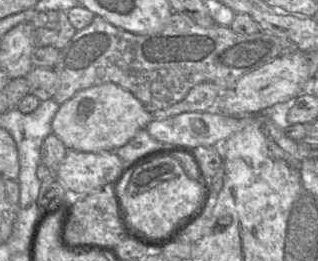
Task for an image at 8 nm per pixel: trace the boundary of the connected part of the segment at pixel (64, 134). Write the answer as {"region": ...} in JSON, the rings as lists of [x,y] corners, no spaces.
{"region":[[[108,82],[81,90],[61,104],[52,120],[52,133],[61,139],[68,150],[86,153],[116,151],[127,144],[139,130],[145,129],[152,120],[152,114],[130,91]]]}

